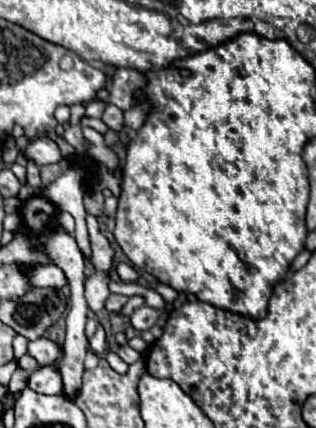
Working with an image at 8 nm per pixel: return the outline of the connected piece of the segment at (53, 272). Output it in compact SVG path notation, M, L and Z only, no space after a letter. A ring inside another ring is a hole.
M38 265L26 271L28 279L34 287L54 287L54 289L62 289L68 279L64 275L64 271L58 265Z

